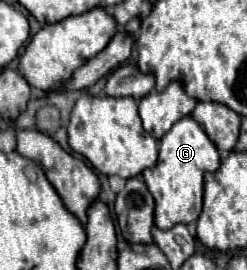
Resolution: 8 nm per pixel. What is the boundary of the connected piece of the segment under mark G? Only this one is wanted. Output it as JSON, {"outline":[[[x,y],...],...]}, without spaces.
{"outline":[[[192,116],[178,120],[170,128],[170,132],[164,134],[164,138],[160,140],[160,154],[156,168],[142,172],[144,182],[156,200],[154,224],[160,230],[170,230],[176,224],[190,224],[198,220],[202,212],[204,174],[216,172],[218,164],[220,164],[218,148]]]}

